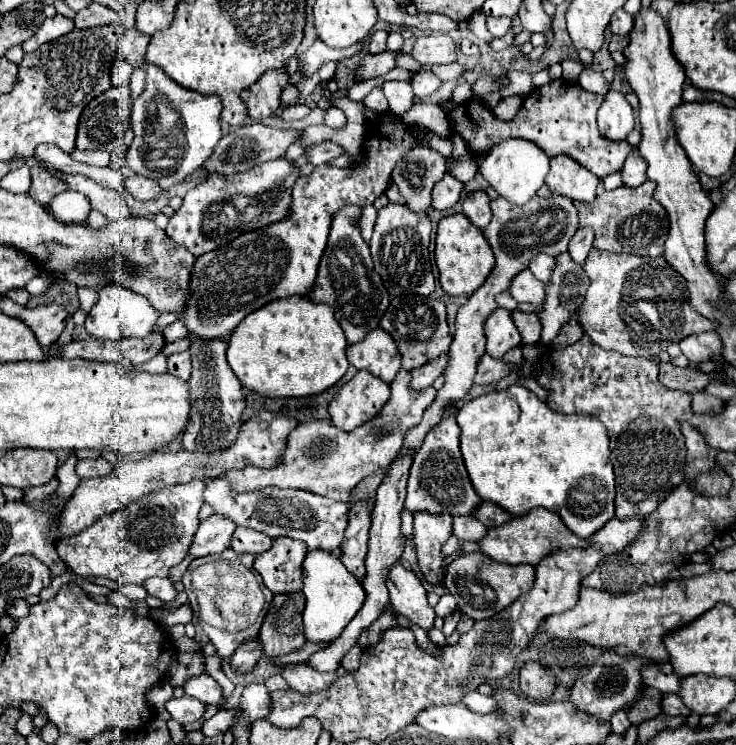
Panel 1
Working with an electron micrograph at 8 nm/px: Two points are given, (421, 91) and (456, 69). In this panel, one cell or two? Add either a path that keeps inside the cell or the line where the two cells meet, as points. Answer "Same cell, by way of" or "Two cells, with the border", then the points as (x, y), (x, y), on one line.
Two cells, with the border (413, 77), (414, 74), (416, 74), (416, 72), (420, 72), (420, 70), (430, 70), (431, 72), (435, 72), (435, 74), (443, 82)

